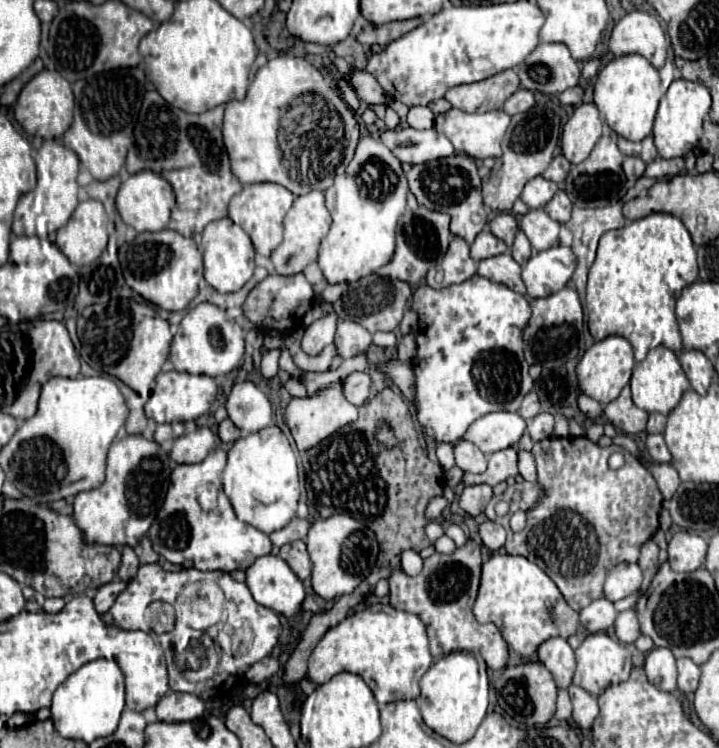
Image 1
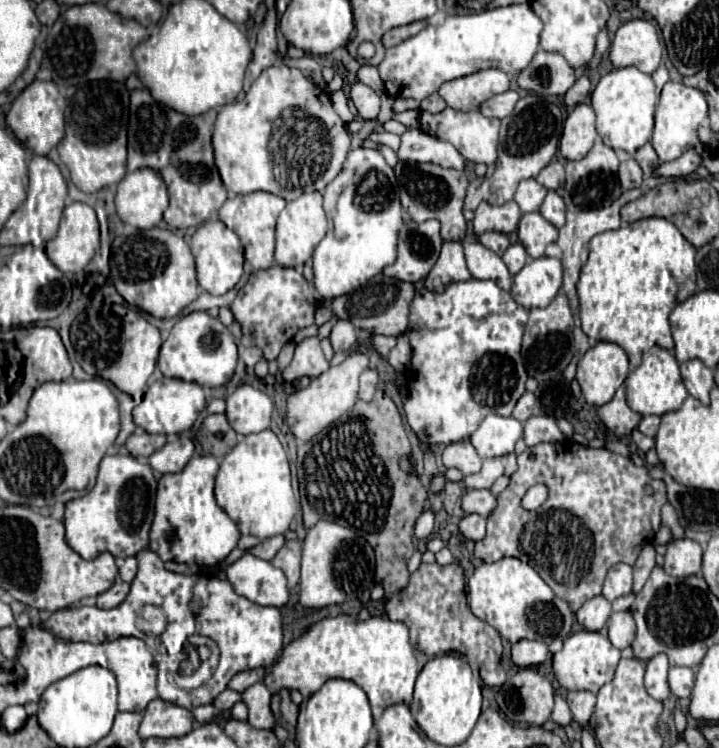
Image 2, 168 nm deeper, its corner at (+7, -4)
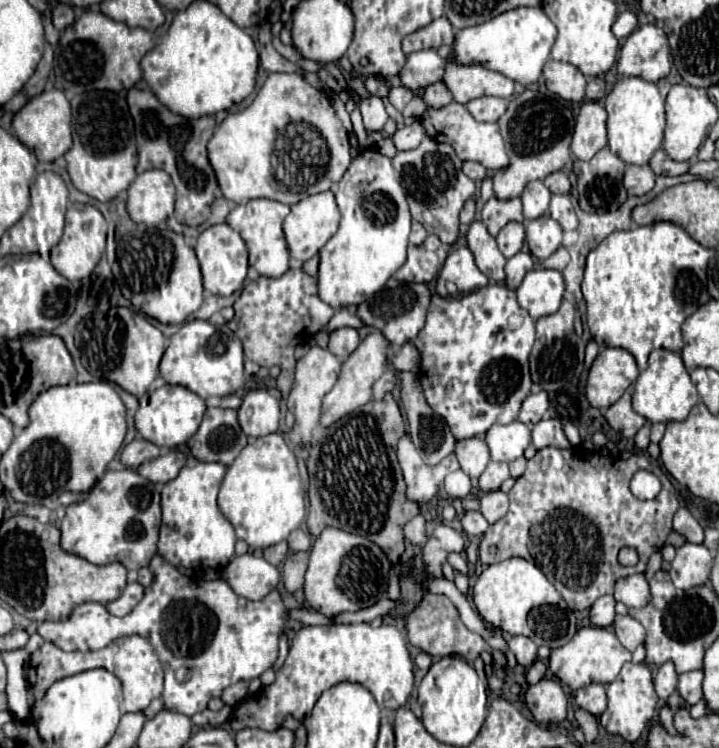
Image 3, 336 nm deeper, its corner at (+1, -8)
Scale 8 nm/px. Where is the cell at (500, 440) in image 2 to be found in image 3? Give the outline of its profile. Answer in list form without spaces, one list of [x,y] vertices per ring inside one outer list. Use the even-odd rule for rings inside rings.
[[[515,420],[507,426],[495,424],[487,430],[485,442],[491,452],[491,460],[495,462],[511,462],[519,456],[523,456],[525,448],[531,444],[531,430]]]

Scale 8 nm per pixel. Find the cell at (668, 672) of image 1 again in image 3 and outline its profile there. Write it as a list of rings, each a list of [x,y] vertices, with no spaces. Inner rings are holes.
[[[665,662],[657,668],[655,674],[655,692],[661,700],[667,700],[677,688],[677,672],[673,668],[673,662]]]

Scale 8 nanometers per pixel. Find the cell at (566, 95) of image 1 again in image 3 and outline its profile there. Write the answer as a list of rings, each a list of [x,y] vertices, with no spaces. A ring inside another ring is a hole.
[[[589,78],[585,88],[587,100],[603,100],[605,98],[605,82],[601,78]]]

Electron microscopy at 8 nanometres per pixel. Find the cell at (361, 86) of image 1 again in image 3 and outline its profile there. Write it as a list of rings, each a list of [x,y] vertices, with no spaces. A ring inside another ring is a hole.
[[[367,96],[361,100],[359,110],[363,114],[363,124],[367,130],[383,130],[383,124],[387,122],[387,112],[385,106],[381,102],[381,98],[377,96]]]

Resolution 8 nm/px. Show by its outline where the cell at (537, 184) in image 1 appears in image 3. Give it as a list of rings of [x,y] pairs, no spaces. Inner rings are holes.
[[[535,180],[535,182],[527,184],[527,188],[523,190],[521,200],[523,200],[523,214],[525,214],[525,218],[533,220],[533,218],[539,218],[539,216],[547,214],[551,192],[549,192],[549,188],[541,180]]]

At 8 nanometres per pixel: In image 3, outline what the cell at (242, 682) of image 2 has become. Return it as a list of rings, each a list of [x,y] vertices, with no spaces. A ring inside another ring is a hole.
[[[237,682],[237,684],[233,684],[233,686],[229,686],[225,692],[223,692],[223,696],[221,696],[221,700],[225,702],[225,704],[229,704],[229,706],[235,706],[239,700],[243,700],[247,696],[247,684],[245,682]]]

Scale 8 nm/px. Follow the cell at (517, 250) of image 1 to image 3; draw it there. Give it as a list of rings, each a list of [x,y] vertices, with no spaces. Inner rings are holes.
[[[519,252],[519,254],[515,254],[513,258],[509,258],[507,260],[507,266],[505,266],[505,274],[507,274],[507,278],[505,278],[505,284],[509,286],[509,288],[517,288],[519,284],[521,284],[521,280],[523,280],[523,276],[529,272],[529,270],[533,270],[533,256],[529,254],[529,252]]]

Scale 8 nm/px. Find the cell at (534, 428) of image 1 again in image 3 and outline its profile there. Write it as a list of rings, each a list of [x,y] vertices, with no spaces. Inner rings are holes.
[[[541,420],[533,426],[531,430],[533,434],[533,446],[539,450],[539,448],[545,448],[545,446],[555,446],[555,448],[569,448],[569,440],[565,438],[563,434],[563,426],[559,420]]]

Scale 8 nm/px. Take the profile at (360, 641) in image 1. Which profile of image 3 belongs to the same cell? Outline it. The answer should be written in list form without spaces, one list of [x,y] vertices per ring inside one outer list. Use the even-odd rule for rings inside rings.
[[[368,623],[331,624],[331,626],[303,626],[289,648],[289,656],[271,686],[261,688],[255,696],[241,700],[231,716],[231,728],[261,728],[271,732],[281,726],[287,714],[303,720],[319,700],[321,692],[339,682],[359,682],[377,700],[381,708],[397,710],[407,704],[415,678],[413,660],[407,650],[403,634],[391,626],[381,624],[373,628]]]

